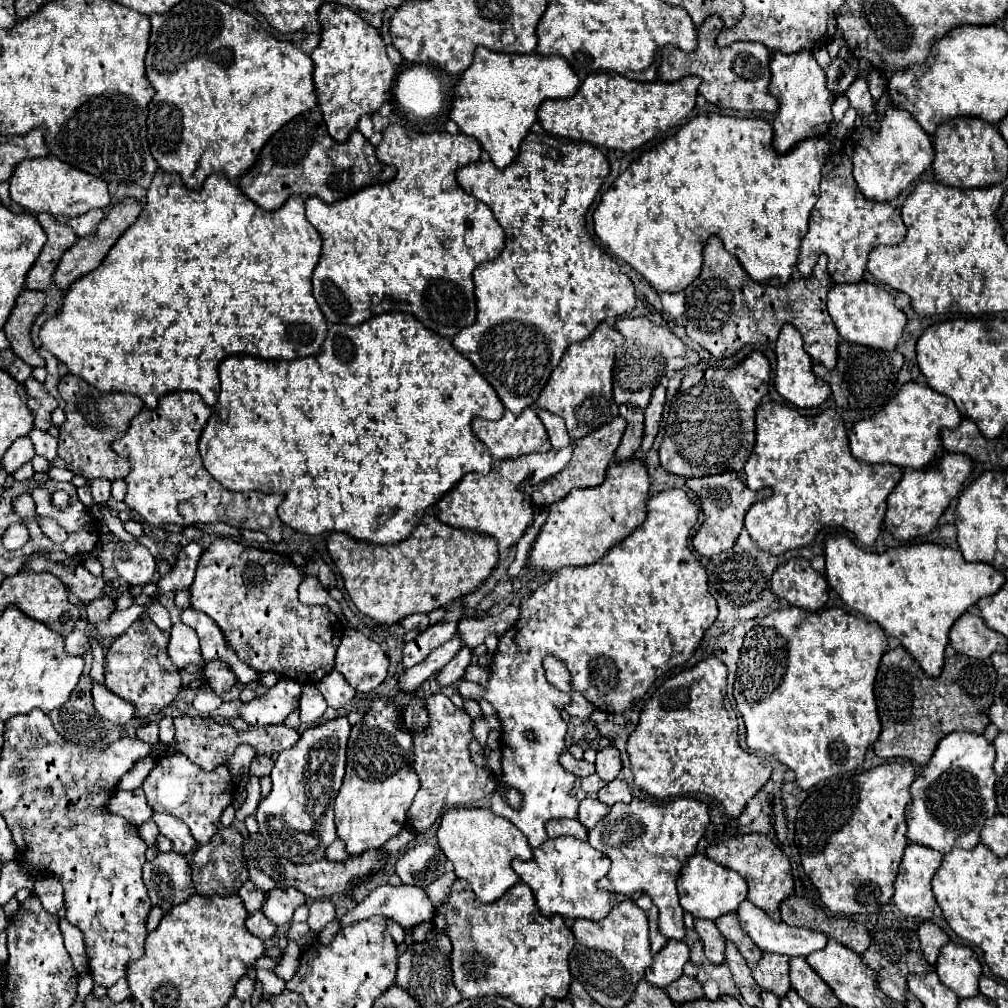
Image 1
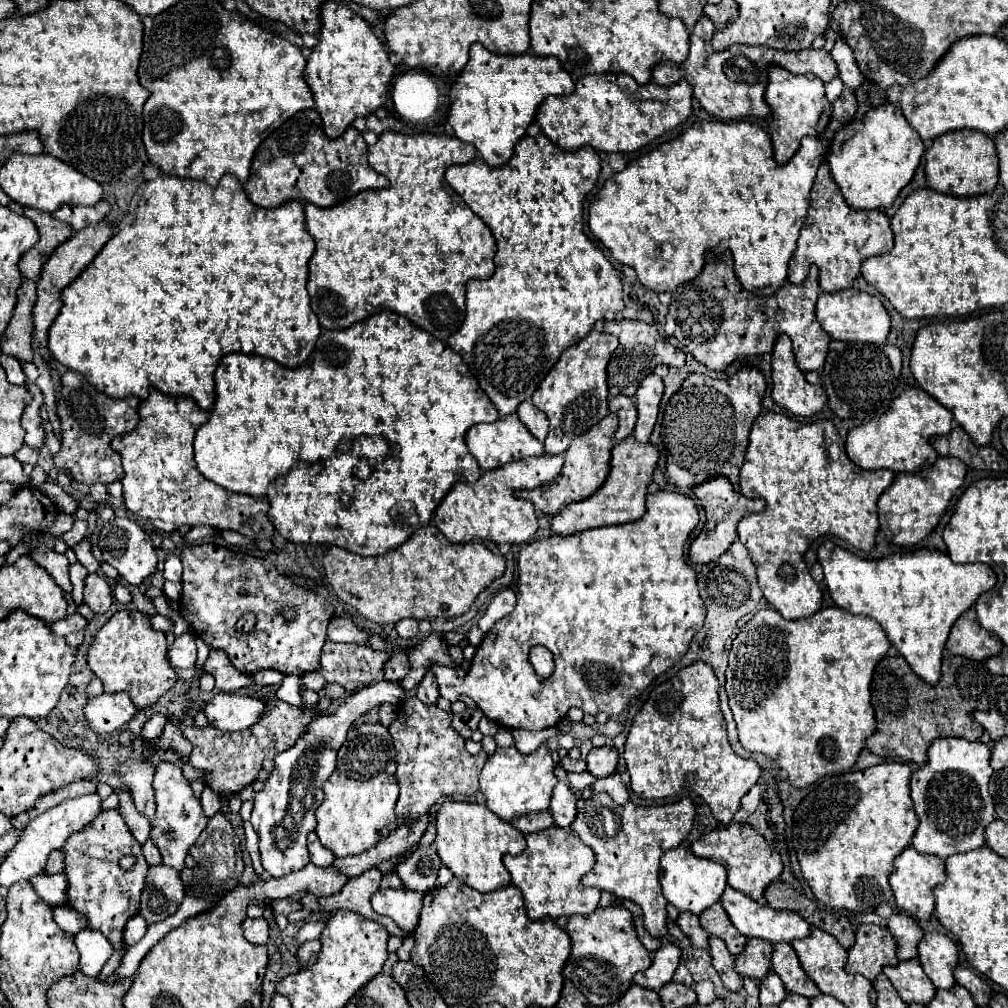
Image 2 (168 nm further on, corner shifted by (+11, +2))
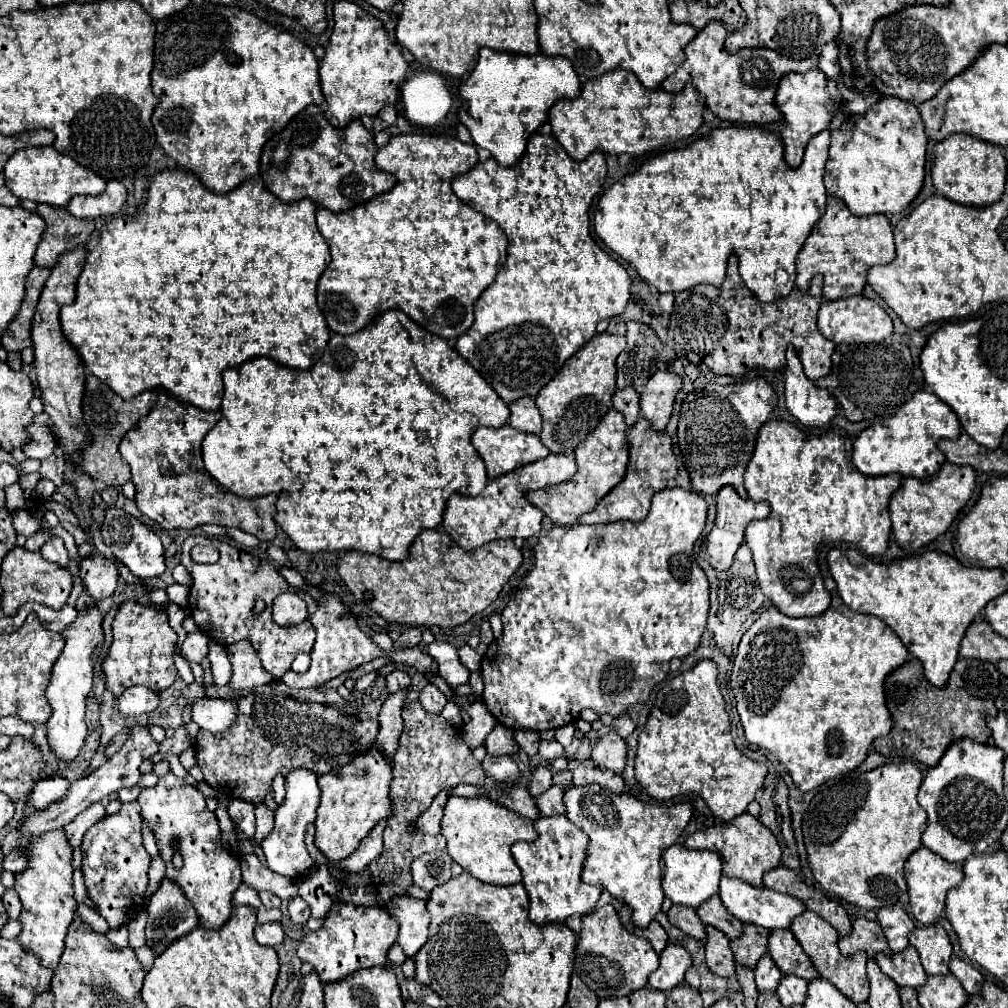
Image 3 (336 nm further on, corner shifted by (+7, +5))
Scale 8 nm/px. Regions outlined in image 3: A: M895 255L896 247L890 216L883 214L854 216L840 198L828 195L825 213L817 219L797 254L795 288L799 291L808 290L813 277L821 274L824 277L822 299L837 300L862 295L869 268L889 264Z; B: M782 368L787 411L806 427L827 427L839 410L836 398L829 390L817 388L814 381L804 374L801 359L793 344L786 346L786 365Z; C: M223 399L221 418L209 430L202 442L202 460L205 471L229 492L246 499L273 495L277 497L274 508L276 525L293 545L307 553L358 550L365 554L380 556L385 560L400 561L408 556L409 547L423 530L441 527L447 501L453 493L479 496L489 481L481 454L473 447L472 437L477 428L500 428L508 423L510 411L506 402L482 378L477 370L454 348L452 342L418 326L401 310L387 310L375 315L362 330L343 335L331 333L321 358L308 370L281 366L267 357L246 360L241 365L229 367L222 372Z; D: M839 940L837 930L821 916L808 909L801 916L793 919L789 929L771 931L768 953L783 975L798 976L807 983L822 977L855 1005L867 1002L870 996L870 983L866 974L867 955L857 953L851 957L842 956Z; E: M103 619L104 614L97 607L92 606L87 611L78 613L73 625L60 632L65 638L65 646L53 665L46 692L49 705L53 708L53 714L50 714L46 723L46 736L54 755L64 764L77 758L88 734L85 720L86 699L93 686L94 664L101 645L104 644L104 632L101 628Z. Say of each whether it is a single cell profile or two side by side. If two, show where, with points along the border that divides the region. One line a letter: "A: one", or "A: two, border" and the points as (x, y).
A: one
B: one
C: one
D: two, border (787, 929), (792, 933), (820, 976)
E: one

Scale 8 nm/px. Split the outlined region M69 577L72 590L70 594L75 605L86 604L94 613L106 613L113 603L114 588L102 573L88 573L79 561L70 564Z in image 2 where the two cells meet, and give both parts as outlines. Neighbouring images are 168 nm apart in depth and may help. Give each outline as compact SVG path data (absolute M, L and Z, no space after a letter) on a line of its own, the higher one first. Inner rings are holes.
M79 561L70 564L69 577L71 580L72 590L70 594L78 608L84 604L84 581L87 578L88 571Z
M88 573L84 581L84 604L94 613L106 613L113 603L114 588L102 573Z

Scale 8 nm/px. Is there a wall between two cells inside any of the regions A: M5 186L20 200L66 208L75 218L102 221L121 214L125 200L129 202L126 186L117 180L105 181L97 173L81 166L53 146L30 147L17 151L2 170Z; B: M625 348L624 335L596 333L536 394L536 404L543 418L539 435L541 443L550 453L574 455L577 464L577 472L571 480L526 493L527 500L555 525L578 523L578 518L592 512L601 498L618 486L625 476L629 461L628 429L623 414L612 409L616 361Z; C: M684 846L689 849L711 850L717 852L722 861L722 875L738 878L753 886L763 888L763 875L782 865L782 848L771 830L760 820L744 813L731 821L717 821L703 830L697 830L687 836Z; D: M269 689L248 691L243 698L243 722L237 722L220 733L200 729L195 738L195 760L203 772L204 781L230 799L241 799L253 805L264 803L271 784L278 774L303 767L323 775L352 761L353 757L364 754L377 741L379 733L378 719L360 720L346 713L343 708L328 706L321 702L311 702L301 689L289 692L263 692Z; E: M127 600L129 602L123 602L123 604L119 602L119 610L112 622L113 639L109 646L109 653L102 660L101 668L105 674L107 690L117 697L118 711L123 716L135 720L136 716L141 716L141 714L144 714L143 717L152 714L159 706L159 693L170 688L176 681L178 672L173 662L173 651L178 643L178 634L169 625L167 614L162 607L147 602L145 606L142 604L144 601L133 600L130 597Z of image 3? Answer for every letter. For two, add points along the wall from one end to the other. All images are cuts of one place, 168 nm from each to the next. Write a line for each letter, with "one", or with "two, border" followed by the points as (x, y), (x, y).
A: two, border (106, 181), (105, 188), (100, 194), (76, 194), (67, 203), (66, 207)
B: two, border (611, 409), (574, 448), (574, 454)
C: one
D: one
E: two, border (158, 693), (153, 689), (138, 684), (128, 687), (118, 697)

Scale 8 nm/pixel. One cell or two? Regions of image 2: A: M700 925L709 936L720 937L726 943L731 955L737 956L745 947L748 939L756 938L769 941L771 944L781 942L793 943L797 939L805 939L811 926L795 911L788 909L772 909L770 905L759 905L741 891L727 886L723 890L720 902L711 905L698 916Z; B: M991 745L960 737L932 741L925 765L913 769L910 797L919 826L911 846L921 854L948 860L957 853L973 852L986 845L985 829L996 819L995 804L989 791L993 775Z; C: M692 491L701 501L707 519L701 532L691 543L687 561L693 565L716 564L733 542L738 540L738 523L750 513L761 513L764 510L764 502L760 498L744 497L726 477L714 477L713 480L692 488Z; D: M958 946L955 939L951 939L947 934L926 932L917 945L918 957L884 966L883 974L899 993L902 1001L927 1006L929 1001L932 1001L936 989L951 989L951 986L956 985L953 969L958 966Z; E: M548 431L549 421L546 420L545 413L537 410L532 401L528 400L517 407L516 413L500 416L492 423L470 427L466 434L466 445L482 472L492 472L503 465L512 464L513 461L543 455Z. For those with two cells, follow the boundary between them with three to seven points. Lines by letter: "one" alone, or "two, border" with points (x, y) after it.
A: two, border (720, 902), (730, 922), (748, 938)
B: one
C: one
D: two, border (918, 957), (917, 960), (922, 970), (936, 988)
E: two, border (516, 413), (517, 419), (536, 438), (543, 442)

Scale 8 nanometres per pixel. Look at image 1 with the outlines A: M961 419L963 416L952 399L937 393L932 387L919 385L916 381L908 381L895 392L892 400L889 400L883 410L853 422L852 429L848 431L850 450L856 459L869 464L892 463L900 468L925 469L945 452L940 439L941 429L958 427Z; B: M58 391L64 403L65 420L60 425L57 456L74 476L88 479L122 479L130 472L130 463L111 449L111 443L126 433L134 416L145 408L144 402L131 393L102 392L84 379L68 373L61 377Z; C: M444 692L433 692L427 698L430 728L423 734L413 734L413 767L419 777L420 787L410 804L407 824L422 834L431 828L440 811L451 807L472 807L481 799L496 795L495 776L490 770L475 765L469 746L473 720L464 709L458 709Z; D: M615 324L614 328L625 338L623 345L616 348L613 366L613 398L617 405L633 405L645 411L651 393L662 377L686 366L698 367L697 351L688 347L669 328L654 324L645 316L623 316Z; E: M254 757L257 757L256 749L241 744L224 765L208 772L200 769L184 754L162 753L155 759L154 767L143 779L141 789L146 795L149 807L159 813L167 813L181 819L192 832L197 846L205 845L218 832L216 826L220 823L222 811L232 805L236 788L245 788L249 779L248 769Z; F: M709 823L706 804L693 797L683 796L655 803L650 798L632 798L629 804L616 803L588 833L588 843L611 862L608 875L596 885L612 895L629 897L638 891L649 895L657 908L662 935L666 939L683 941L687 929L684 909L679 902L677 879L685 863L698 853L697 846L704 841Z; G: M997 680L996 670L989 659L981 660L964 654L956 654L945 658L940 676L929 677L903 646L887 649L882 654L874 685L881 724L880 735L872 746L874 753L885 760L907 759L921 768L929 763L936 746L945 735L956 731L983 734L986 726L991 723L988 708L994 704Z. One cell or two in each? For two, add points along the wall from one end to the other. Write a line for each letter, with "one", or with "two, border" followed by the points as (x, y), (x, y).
A: one
B: one
C: one
D: one
E: two, border (224, 764), (230, 769), (236, 787)
F: one
G: one

